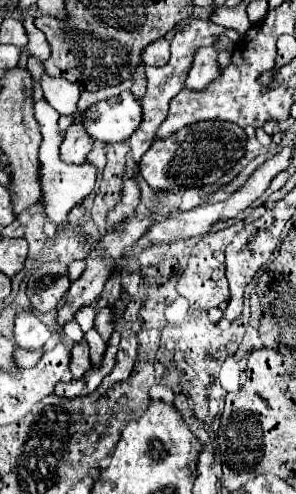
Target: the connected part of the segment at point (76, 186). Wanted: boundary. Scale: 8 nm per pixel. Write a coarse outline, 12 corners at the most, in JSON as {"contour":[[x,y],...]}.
{"contour":[[35,102],[43,136],[39,180],[45,216],[63,228],[97,180],[91,162],[63,164],[59,114]]}

